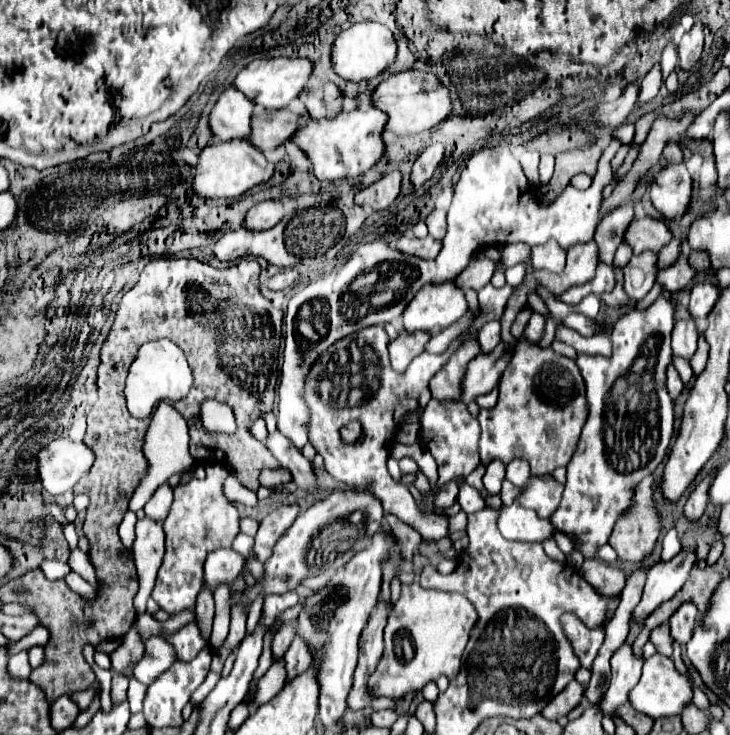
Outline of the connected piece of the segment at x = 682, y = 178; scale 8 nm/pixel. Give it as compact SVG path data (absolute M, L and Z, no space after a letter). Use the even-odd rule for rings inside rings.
M686 164L662 168L652 178L650 198L664 218L676 218L688 212L692 202L692 178L686 170Z

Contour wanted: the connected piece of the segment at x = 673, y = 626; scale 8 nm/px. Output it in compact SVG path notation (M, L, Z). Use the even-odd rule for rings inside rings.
M684 602L668 620L670 622L670 630L672 636L678 644L686 644L692 638L692 630L696 624L696 616L698 616L698 608L692 602Z

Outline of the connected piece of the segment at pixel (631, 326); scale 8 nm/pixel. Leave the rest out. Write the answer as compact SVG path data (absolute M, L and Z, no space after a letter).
M658 298L646 310L632 308L612 328L612 344L614 344L612 358L586 356L586 354L580 354L576 358L576 364L586 382L590 416L584 424L576 454L568 464L564 498L550 520L558 530L574 536L582 544L584 558L594 558L596 548L608 542L616 518L632 504L634 486L644 476L652 474L666 456L674 432L674 410L672 400L666 392L666 366L672 362L672 348L670 348L670 332L674 328L672 312L674 312L672 304L666 298Z

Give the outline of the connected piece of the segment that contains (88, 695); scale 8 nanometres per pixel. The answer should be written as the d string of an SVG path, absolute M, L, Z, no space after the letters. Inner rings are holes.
M88 688L88 690L84 690L84 692L76 692L76 694L72 694L70 698L78 704L80 710L86 710L86 708L90 706L92 696L94 696L94 688Z

